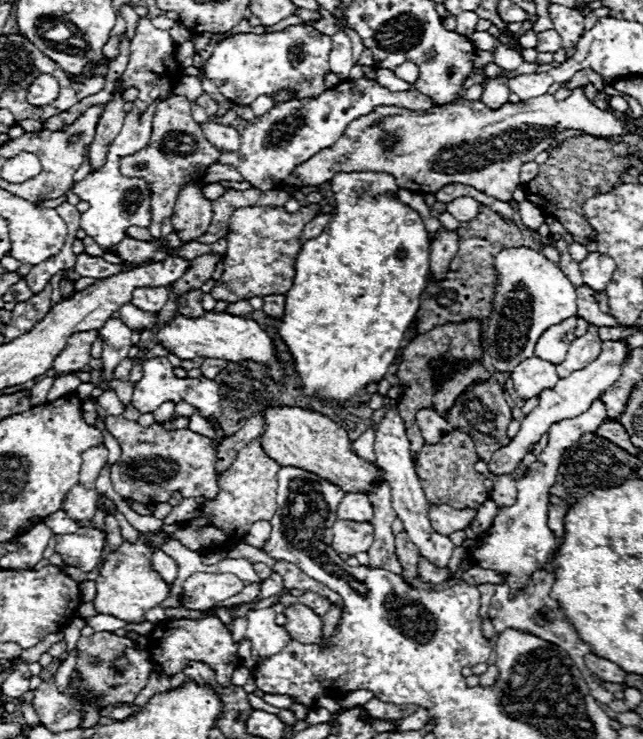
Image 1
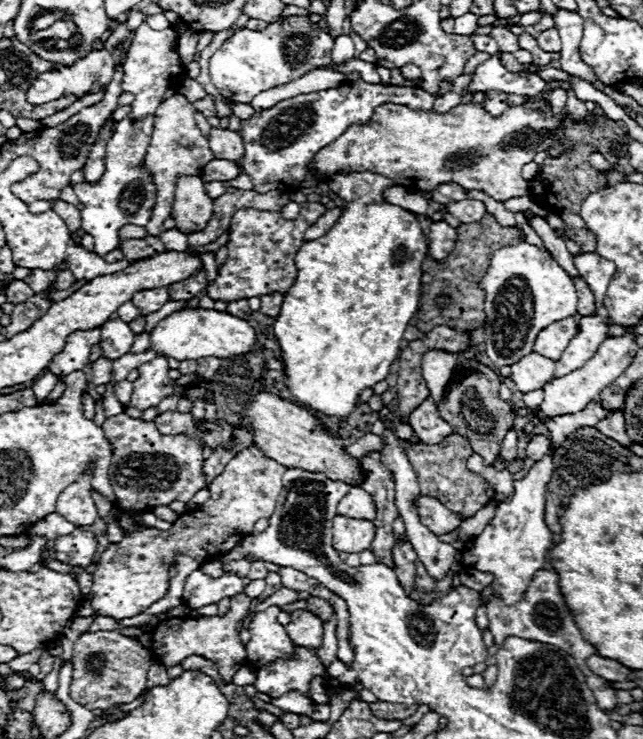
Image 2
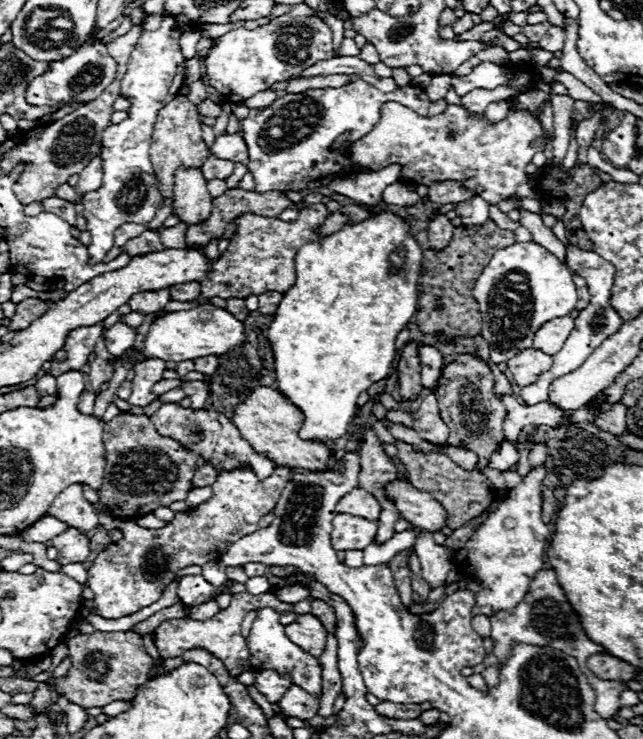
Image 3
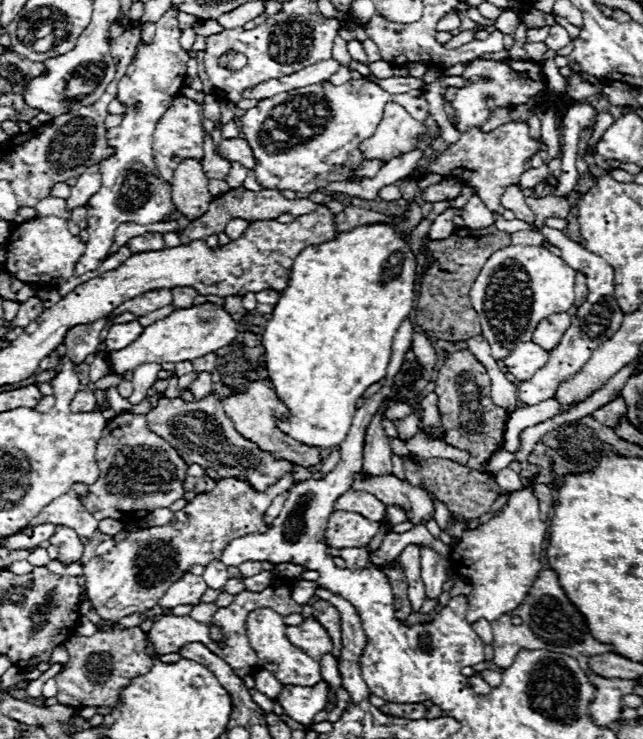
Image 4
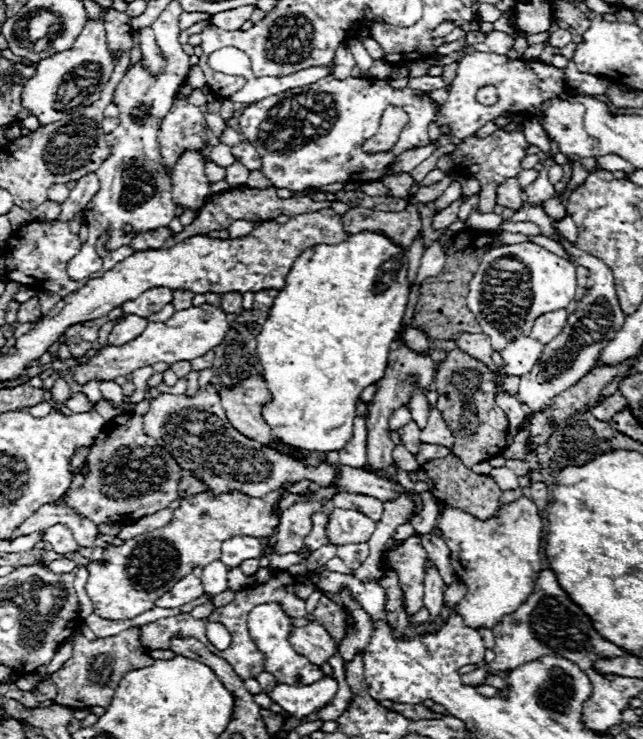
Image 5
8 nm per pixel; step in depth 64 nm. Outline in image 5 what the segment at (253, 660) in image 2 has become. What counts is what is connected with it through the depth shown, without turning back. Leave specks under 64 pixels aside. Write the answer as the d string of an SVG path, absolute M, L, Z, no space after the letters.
M268 602L262 606L256 606L248 614L247 626L252 640L258 644L258 648L262 648L264 656L266 656L266 672L270 672L278 684L290 684L290 686L306 686L306 684L314 684L318 682L324 674L318 666L310 664L304 656L296 654L294 648L288 642L290 632L294 630L290 616L284 612L284 608L278 602Z

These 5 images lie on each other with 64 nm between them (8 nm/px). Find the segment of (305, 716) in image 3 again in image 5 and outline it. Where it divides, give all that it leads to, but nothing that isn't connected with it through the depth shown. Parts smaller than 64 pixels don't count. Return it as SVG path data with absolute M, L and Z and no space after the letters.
M324 676L318 680L318 684L310 686L284 686L278 684L272 692L270 698L284 708L290 716L302 718L310 714L314 708L326 706L338 690L338 682L332 676Z

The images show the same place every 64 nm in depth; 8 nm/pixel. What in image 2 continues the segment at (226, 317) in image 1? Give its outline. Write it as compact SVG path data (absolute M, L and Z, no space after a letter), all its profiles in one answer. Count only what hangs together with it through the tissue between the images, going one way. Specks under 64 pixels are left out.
M182 310L166 316L160 320L154 330L150 332L150 350L160 352L164 358L176 358L176 360L198 360L206 356L216 358L230 358L242 352L248 352L254 348L254 328L228 312L220 310Z

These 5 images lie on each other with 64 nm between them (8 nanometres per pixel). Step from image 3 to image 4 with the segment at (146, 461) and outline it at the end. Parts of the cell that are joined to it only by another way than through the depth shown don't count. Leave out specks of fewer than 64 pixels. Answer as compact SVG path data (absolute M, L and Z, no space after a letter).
M124 412L108 420L96 444L96 464L100 476L88 486L86 496L78 496L82 506L96 518L114 518L124 524L148 516L156 508L168 508L172 502L184 498L182 482L186 478L186 464L178 452L160 436L148 430L144 414Z

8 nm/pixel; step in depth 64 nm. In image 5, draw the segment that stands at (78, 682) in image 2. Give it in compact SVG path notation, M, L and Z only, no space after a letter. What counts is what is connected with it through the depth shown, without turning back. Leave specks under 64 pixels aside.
M138 628L124 630L116 636L98 638L98 640L86 640L82 634L74 634L74 654L68 658L60 670L56 670L50 680L56 684L58 694L54 698L56 704L68 706L68 708L90 708L100 706L108 708L110 700L114 698L114 690L122 676L134 668L150 666L154 660L150 658L148 650L140 644Z

